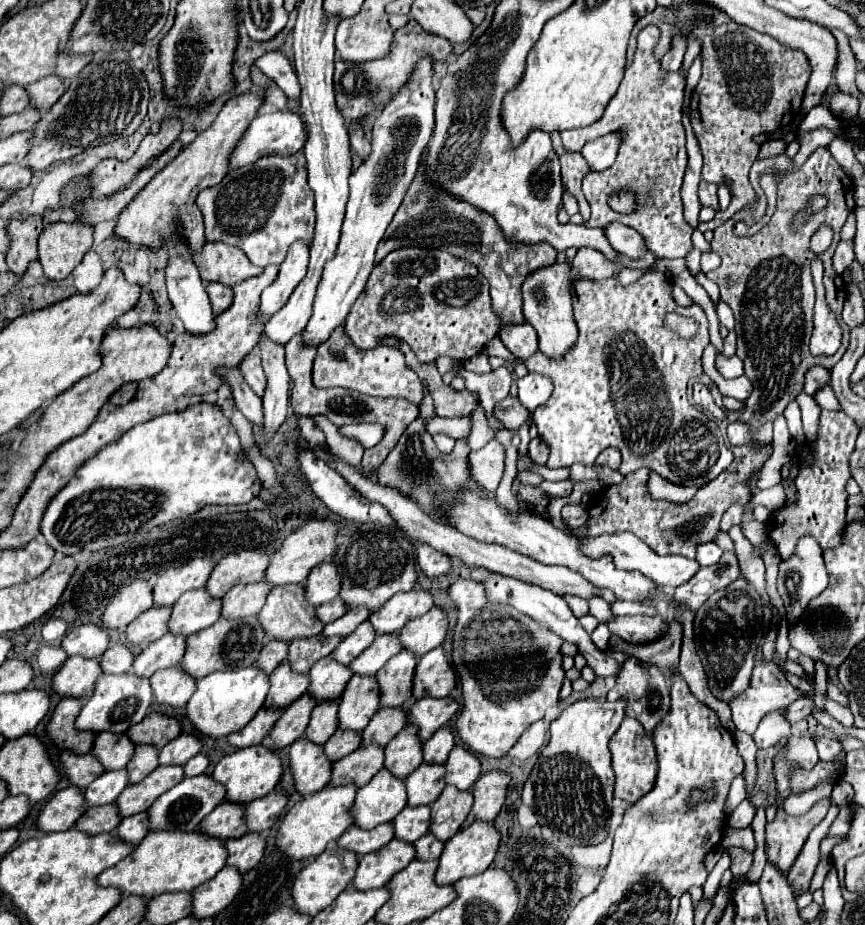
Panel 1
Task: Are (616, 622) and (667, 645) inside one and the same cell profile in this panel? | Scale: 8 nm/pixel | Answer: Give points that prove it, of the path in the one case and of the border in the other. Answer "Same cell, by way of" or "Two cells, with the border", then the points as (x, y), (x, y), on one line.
Two cells, with the border (612, 634), (618, 635), (621, 639), (632, 644), (647, 644), (666, 634), (668, 622)

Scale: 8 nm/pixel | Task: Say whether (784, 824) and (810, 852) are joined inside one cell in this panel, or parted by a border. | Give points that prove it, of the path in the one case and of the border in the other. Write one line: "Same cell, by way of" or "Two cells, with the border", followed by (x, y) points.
Two cells, with the border (787, 872), (789, 872), (793, 863), (797, 860), (811, 831), (826, 817), (830, 805)

